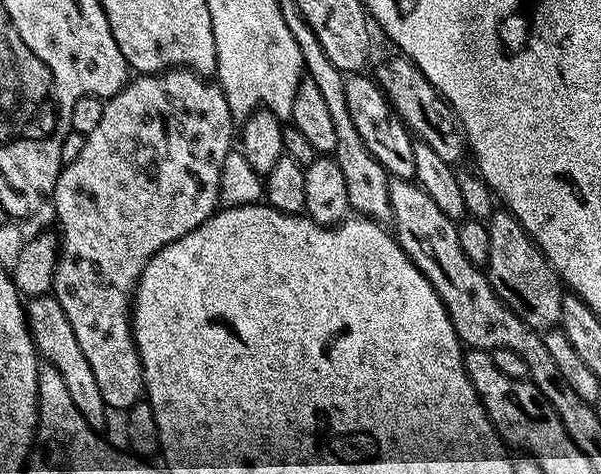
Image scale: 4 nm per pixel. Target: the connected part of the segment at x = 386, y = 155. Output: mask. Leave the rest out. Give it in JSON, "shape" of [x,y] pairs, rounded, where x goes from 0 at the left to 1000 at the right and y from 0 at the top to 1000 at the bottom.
{"shape":[[[589,152],[577,162],[572,177],[572,203],[579,209],[579,236],[586,243],[586,262],[606,295],[606,312],[639,346],[642,365],[659,376],[689,376],[692,335],[686,329],[691,293],[677,274],[662,238],[649,224],[632,177],[614,154]]]}

